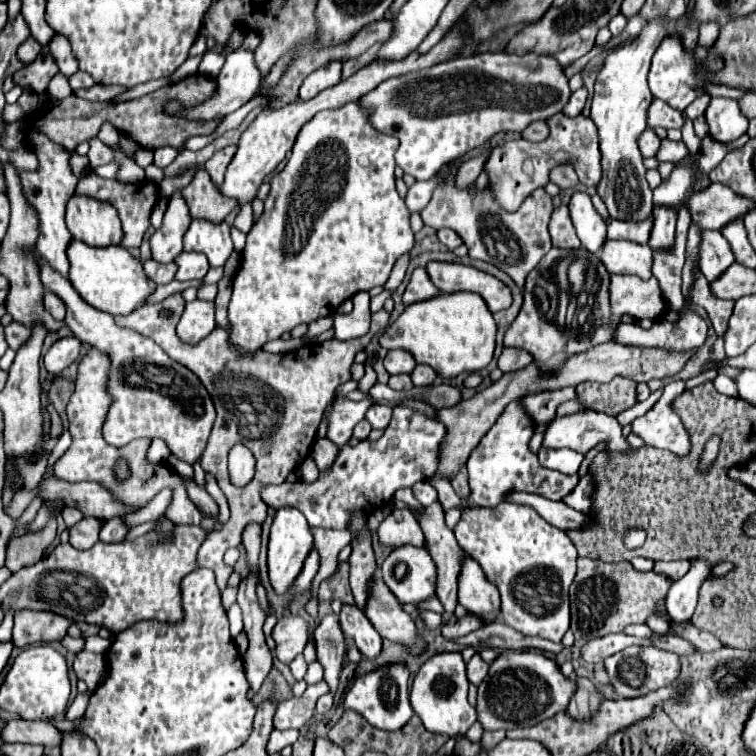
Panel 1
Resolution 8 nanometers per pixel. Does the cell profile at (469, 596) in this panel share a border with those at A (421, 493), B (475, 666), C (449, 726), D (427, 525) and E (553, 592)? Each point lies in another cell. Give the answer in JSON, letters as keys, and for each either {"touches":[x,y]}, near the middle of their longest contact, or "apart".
{"A":"apart","B":"apart","C":"apart","D":{"touches":[457,578]},"E":{"touches":[488,580]}}

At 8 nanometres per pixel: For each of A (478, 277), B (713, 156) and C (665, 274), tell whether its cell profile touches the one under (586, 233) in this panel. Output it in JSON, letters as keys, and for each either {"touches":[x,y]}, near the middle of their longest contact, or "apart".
{"A":"apart","B":"apart","C":"apart"}

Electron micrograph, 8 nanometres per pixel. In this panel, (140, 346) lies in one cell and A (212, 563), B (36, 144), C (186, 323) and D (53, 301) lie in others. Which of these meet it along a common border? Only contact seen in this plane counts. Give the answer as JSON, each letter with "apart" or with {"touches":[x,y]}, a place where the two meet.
{"A":{"touches":[208,394]},"B":{"touches":[49,264]},"C":"apart","D":{"touches":[61,299]}}

